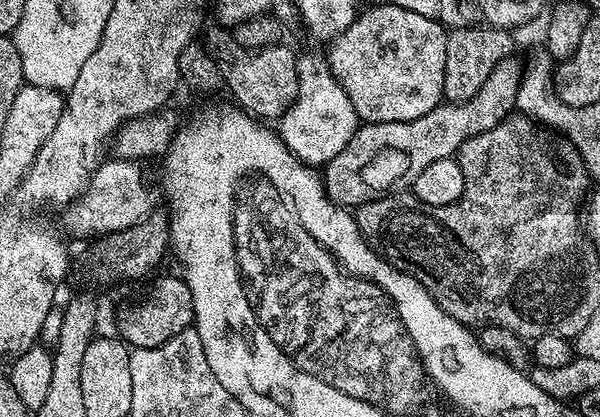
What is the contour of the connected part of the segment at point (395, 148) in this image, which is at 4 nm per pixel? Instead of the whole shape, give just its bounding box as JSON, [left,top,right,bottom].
[324,55,523,207]

